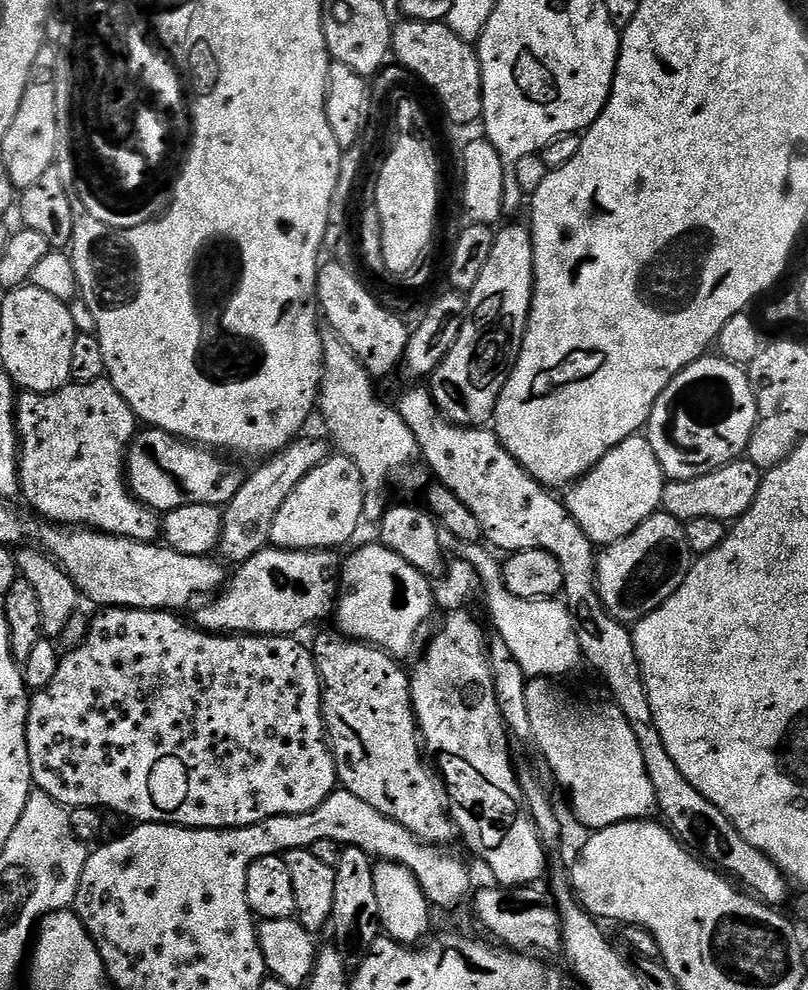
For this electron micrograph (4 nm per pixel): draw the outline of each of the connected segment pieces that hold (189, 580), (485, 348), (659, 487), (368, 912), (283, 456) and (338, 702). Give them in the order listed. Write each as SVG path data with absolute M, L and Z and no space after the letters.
M41 525L39 547L76 583L81 597L100 604L96 606L181 610L195 596L215 594L226 583L225 565L211 555L187 556L156 542L128 540L79 526Z
M520 224L497 231L492 237L490 258L482 274L478 274L478 282L467 293L462 330L444 361L430 377L432 399L453 424L478 428L495 417L496 403L516 365L524 341L528 315L532 309L533 286L531 231Z
M637 434L626 438L614 450L610 450L594 465L586 475L580 477L575 485L567 489L566 503L568 512L582 526L582 530L597 546L607 546L626 538L635 528L642 526L646 518L661 511L664 502L666 477L647 435Z
M345 847L341 851L335 866L334 910L330 921L330 932L336 935L334 947L348 962L363 960L372 943L382 932L378 918L378 897L374 894L373 867L373 857L367 856L361 848L350 847Z
M304 439L293 440L287 448L256 466L261 468L256 468L253 472L249 471L244 479L242 490L238 490L238 494L234 494L232 501L223 509L224 521L218 552L225 561L233 560L233 565L239 566L254 554L269 547L274 518L278 510L282 510L282 502L290 498L290 490L294 490L294 486L298 486L298 482L302 482L302 478L306 478L310 470L314 470L322 461L328 459L330 448L327 443L324 445L322 441L316 440L311 444Z
M332 632L317 638L314 655L322 685L324 727L332 746L332 757L336 759L337 781L342 785L343 791L362 798L362 802L370 802L374 810L406 826L406 830L425 841L444 842L440 840L450 839L454 836L454 825L448 810L448 793L443 779L424 765L420 729L416 727L416 716L412 712L409 673L405 669L403 672L396 665L399 663L381 648L359 640L349 640Z

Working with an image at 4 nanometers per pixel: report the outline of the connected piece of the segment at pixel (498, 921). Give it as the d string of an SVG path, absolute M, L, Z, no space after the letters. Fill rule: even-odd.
M517 886L505 888L475 889L472 900L472 912L476 920L488 932L497 936L501 945L525 954L539 954L541 957L560 956L564 950L562 926L560 925L560 909L540 886ZM549 900L549 901L548 901ZM500 939L500 940L499 940ZM541 952L541 953L540 953Z

